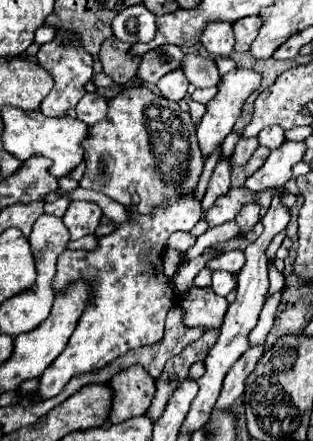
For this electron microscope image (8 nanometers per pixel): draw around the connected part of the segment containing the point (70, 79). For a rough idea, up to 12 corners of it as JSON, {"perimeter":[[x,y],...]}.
{"perimeter":[[60,31],[38,51],[54,79],[40,111],[62,117],[92,77],[92,55]]}

